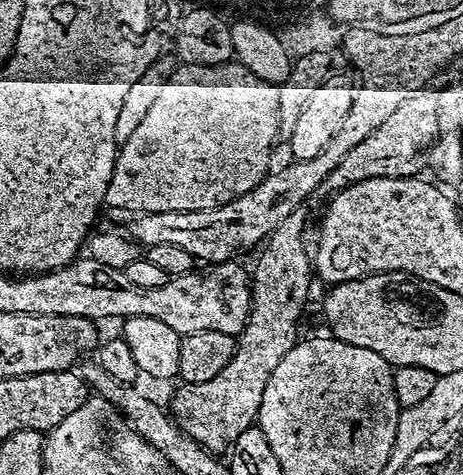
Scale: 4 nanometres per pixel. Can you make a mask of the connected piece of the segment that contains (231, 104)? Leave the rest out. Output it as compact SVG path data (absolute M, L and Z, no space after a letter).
M236 61L215 67L182 66L173 80L162 82L159 97L139 121L135 133L117 148L115 169L104 202L132 213L210 211L255 189L271 170L269 154L278 142L278 84L268 83Z

